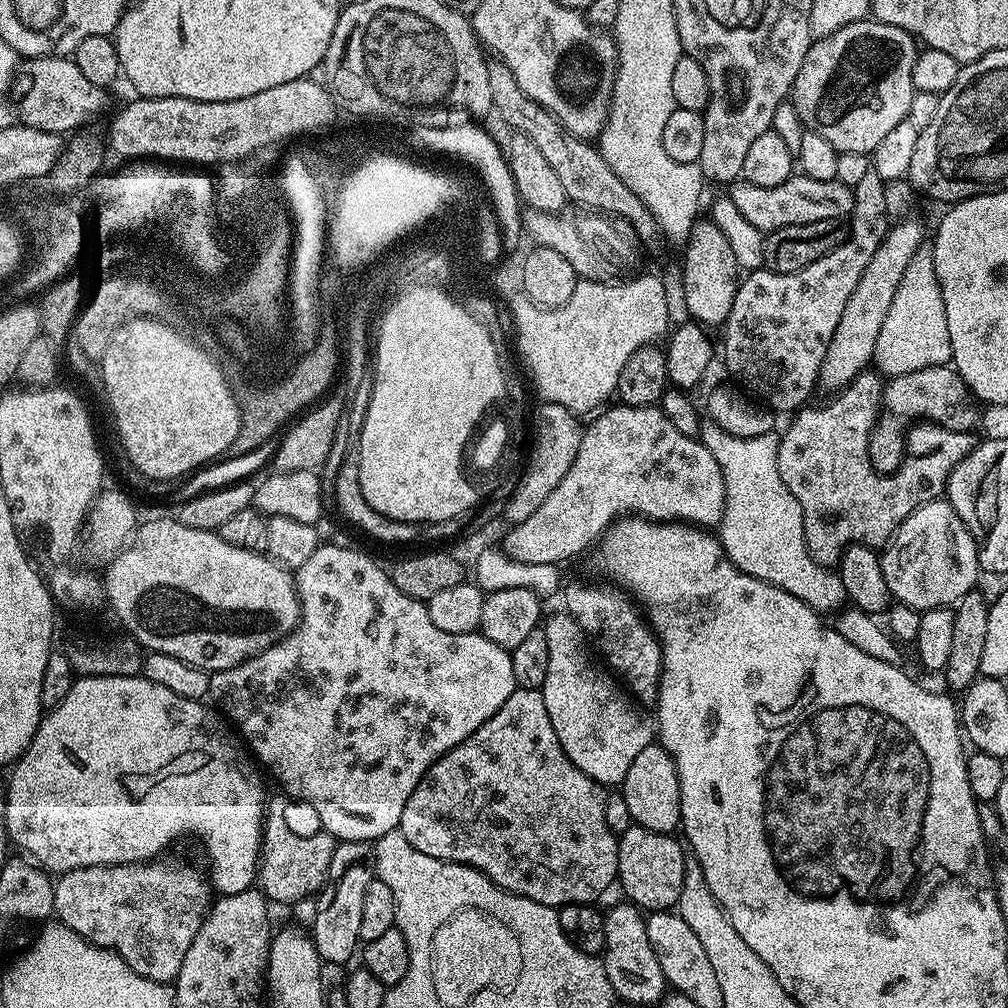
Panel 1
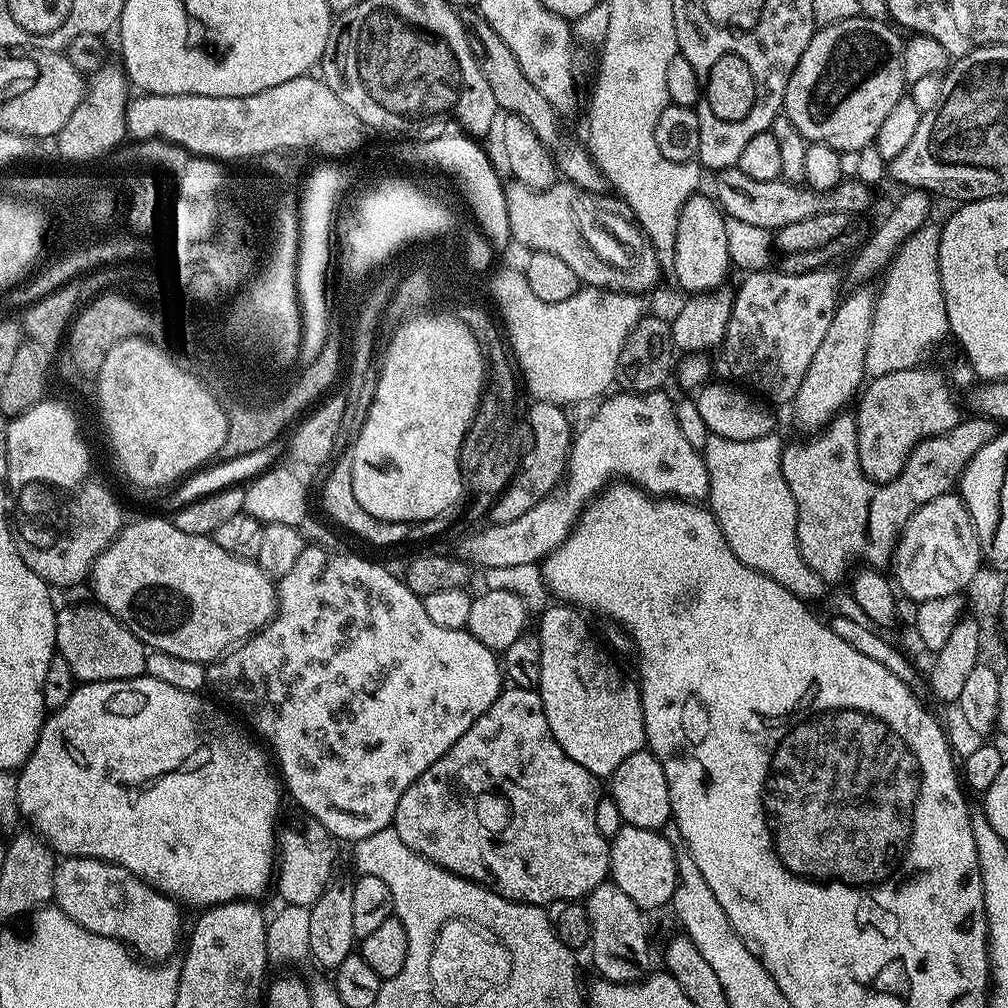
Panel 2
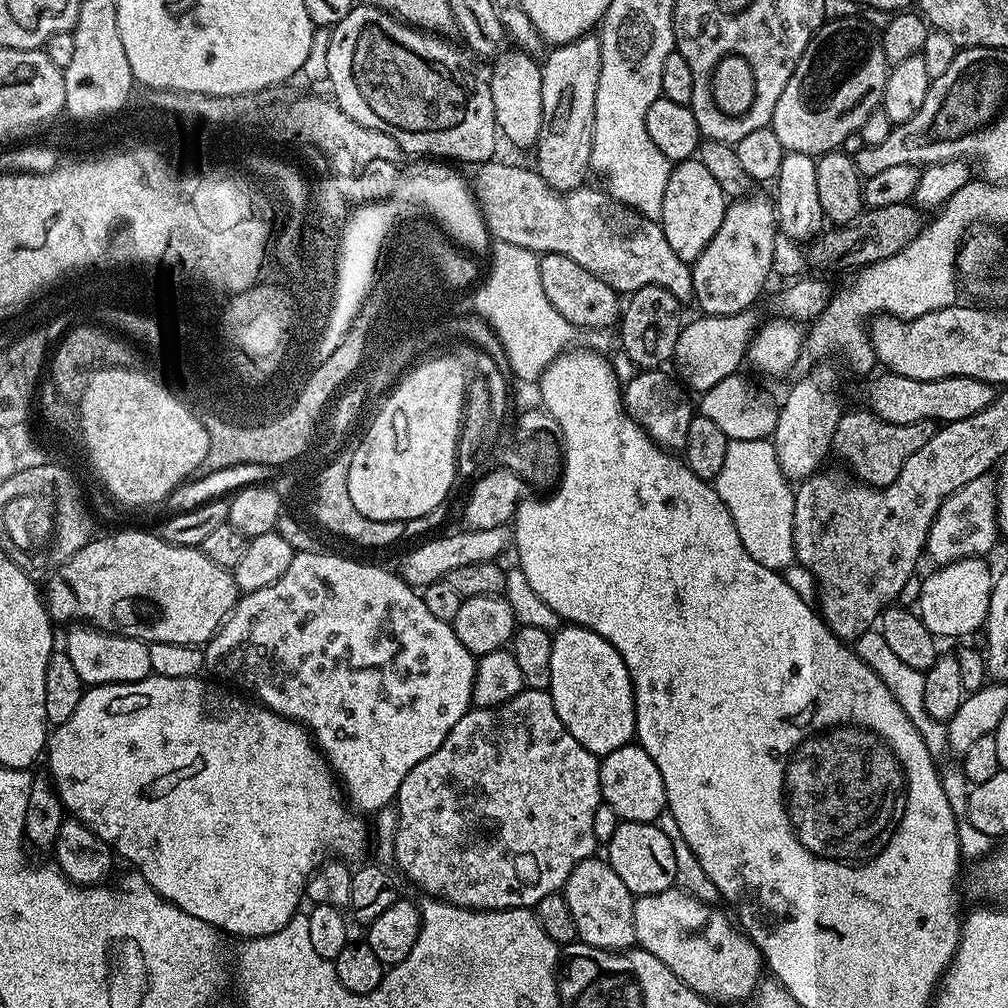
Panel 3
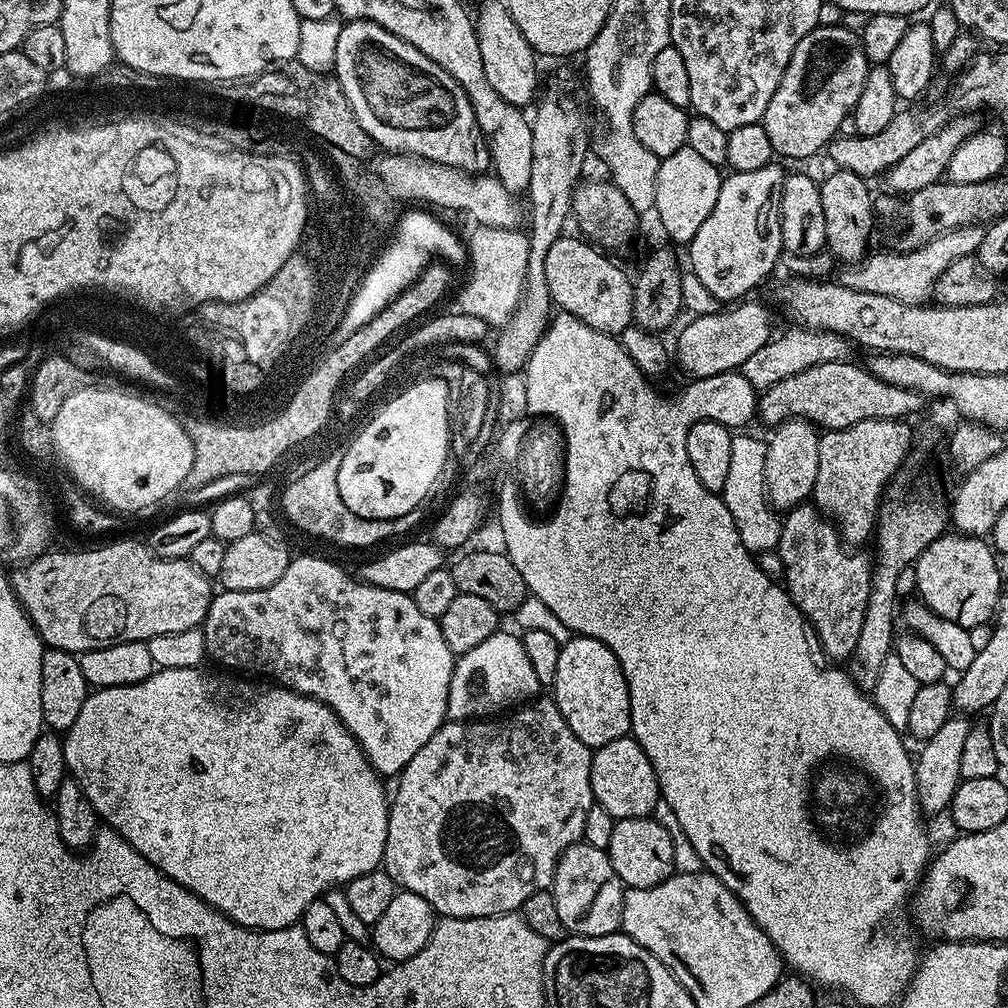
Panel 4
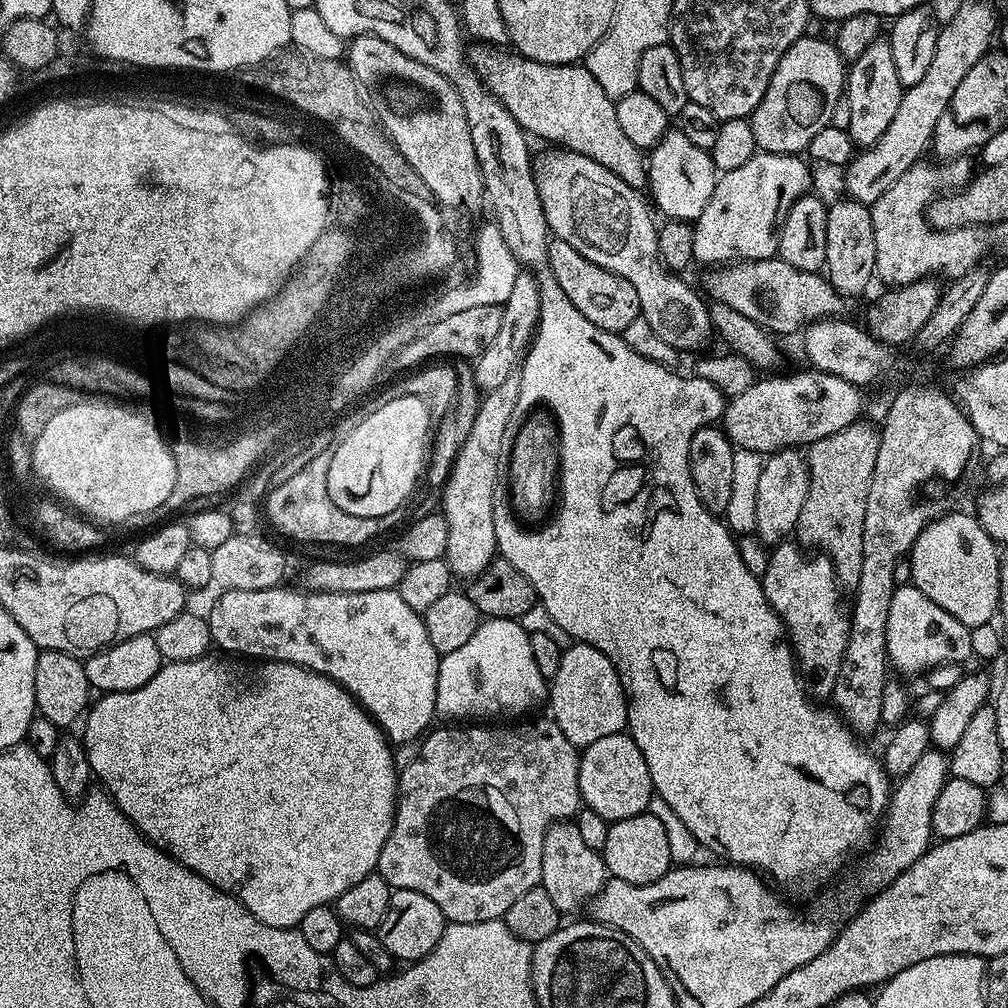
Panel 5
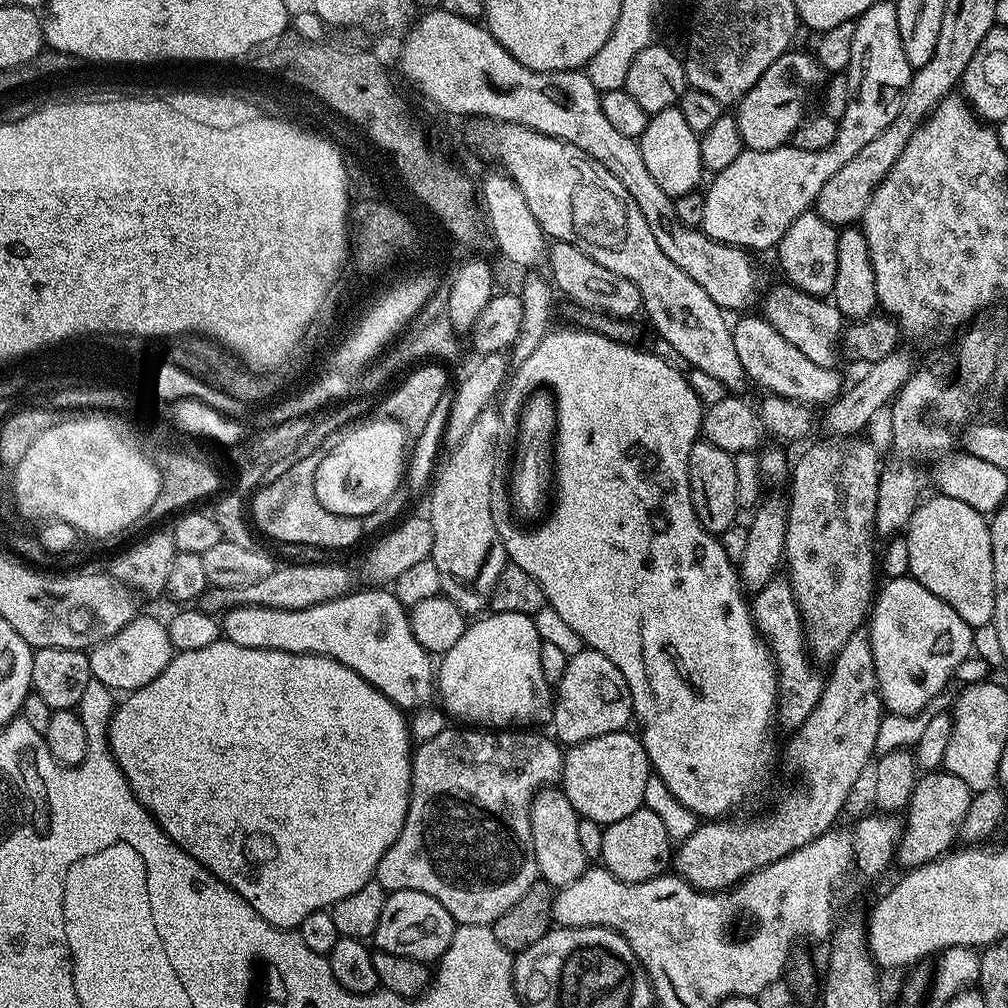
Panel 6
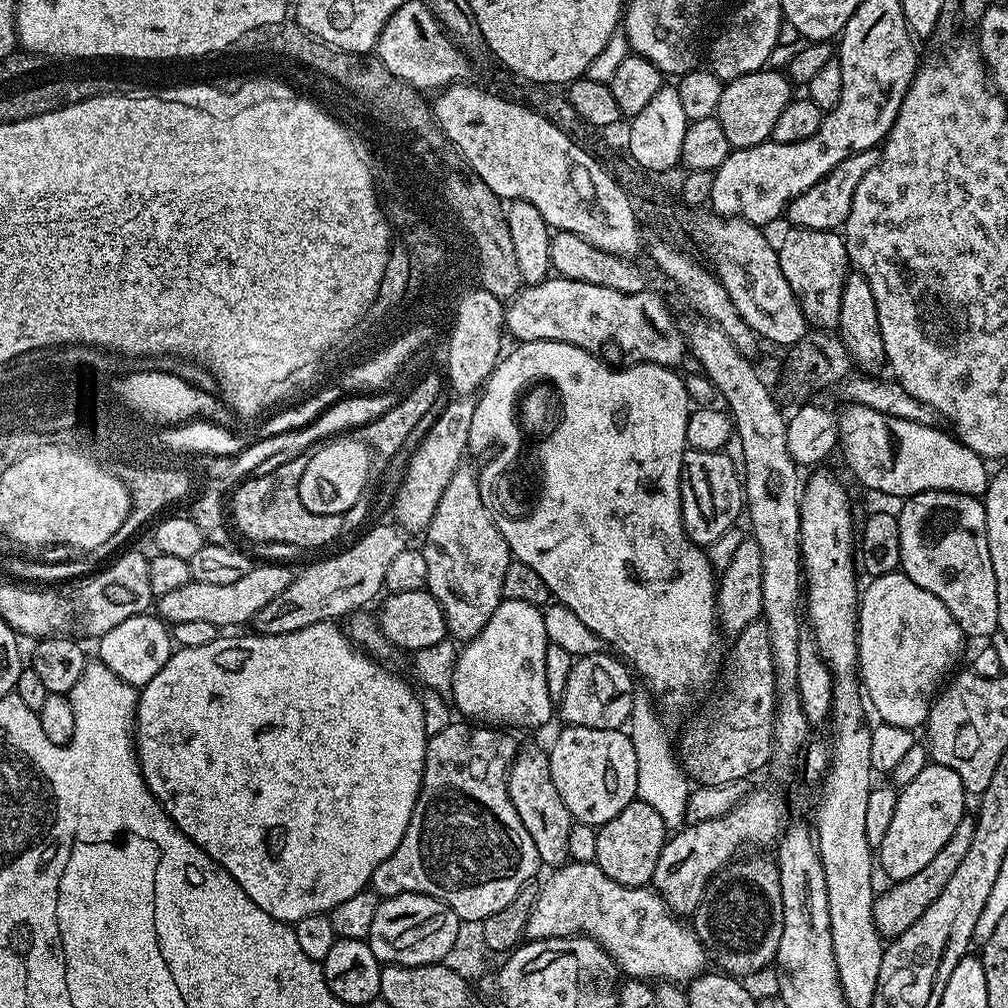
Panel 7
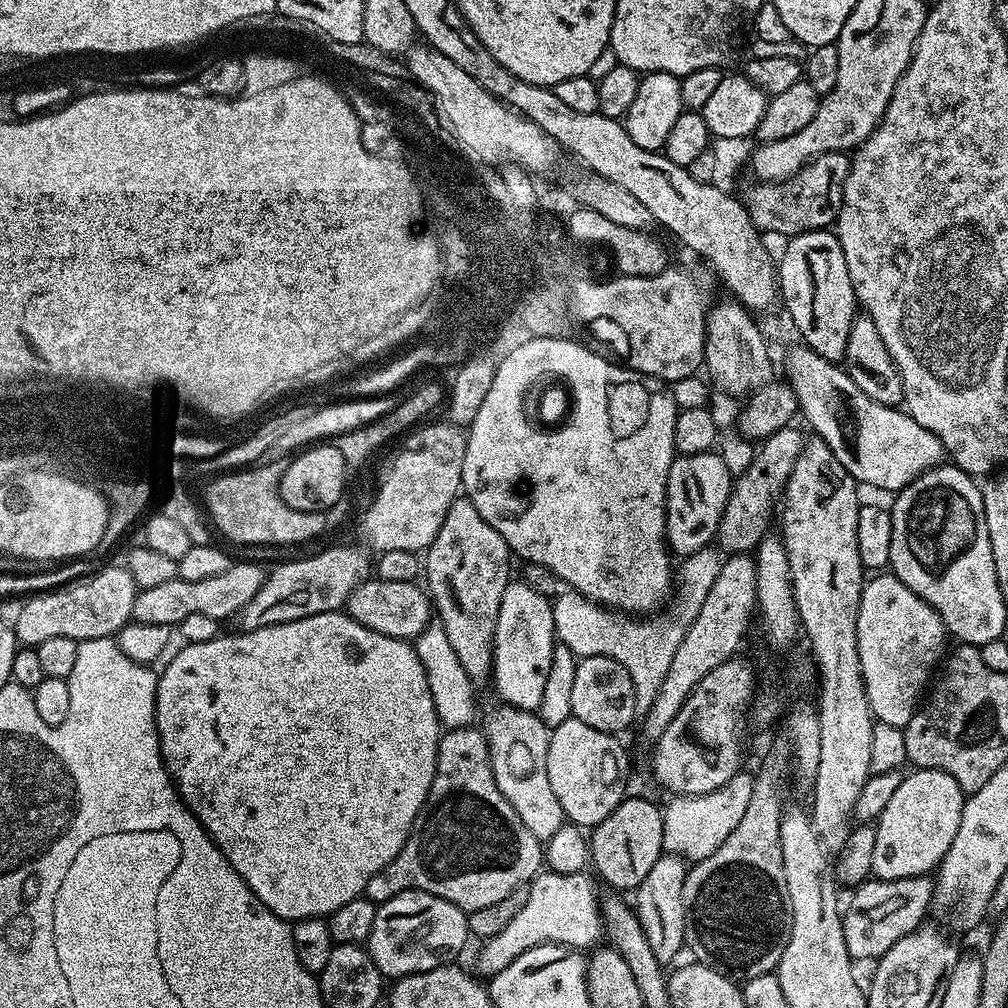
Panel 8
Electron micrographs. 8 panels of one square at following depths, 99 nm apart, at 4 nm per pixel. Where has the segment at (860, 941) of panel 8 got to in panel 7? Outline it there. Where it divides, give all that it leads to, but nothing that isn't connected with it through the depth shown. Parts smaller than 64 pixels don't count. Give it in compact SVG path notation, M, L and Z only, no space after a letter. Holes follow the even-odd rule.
M965 814L962 822L958 822L958 830L954 830L954 834L950 834L950 842L946 842L946 846L942 846L942 850L938 850L938 854L934 854L934 858L925 868L918 870L918 874L914 874L914 878L895 881L888 886L892 888L886 889L881 896L879 893L873 899L872 914L881 937L900 936L926 911L930 902L934 902L934 898L938 898L938 894L942 894L942 890L946 886L946 882L950 882L954 870L958 870L962 858L966 858L966 850L970 850L970 842L974 838L975 829L975 819L971 815Z

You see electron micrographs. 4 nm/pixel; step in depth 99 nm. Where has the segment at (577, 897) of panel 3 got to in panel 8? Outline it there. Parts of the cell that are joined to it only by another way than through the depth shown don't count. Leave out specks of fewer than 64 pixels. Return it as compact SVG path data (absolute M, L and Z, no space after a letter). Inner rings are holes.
M496 702L485 716L483 713L482 731L490 750L494 782L498 782L502 798L514 806L514 814L522 818L522 826L526 826L536 840L546 842L550 834L555 834L566 823L562 805L558 803L550 786L550 777L546 775L550 729L540 721L536 712Z

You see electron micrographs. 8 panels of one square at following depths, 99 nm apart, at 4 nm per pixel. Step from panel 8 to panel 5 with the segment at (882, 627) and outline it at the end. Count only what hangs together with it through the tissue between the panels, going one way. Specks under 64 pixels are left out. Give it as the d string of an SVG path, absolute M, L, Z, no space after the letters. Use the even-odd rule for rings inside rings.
M911 582L901 583L894 590L894 598L890 598L890 614L886 617L886 650L888 651L888 663L893 669L905 672L908 676L916 676L931 671L940 664L964 662L972 656L970 646L970 630L954 614L946 614L938 602L930 602L922 590L918 590Z

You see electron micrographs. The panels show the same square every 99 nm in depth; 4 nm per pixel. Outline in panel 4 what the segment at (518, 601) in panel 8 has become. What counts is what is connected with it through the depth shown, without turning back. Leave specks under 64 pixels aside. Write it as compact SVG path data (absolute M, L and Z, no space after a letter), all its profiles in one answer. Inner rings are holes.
M497 630L493 636L486 638L486 642L474 646L474 650L459 653L450 680L449 721L467 722L473 718L492 718L541 695L542 685L534 675L534 666L530 666L523 639L504 631Z

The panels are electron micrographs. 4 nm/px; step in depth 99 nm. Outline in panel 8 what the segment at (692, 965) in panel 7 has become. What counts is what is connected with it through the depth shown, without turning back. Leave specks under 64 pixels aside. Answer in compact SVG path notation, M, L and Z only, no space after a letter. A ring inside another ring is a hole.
M547 870L537 872L530 881L532 889L530 898L526 898L526 906L518 910L518 914L508 926L479 945L480 968L485 972L485 977L491 978L506 970L506 966L510 966L514 958L518 958L534 946L566 944L570 948L585 950L584 948L590 944L599 945L605 935L604 921L600 915L600 900L598 895L596 896L595 886L592 885L593 877L589 876L584 872L578 874L558 874Z

